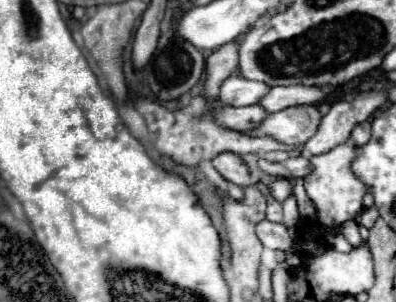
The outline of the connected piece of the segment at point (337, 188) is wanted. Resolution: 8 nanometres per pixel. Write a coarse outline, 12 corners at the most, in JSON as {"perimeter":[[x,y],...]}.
{"perimeter":[[353,142],[311,158],[305,190],[319,227],[333,230],[365,208],[353,176]]}

